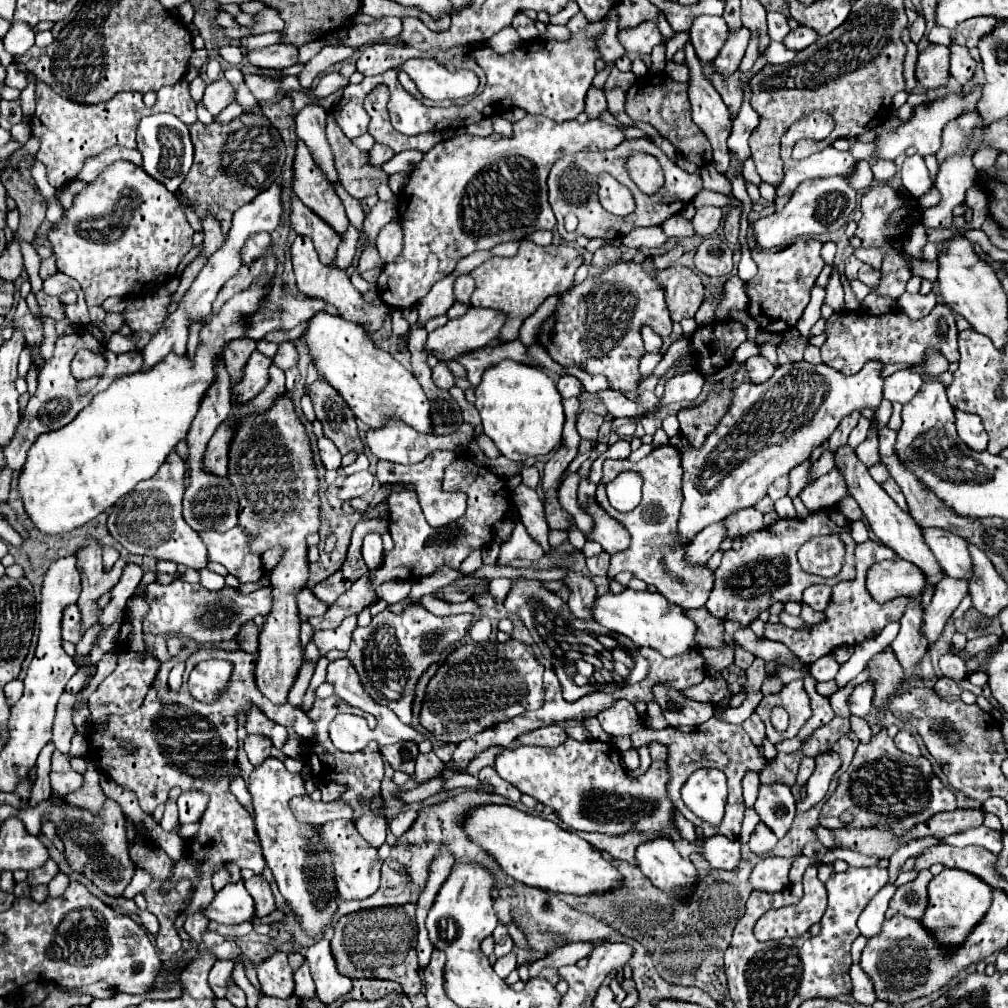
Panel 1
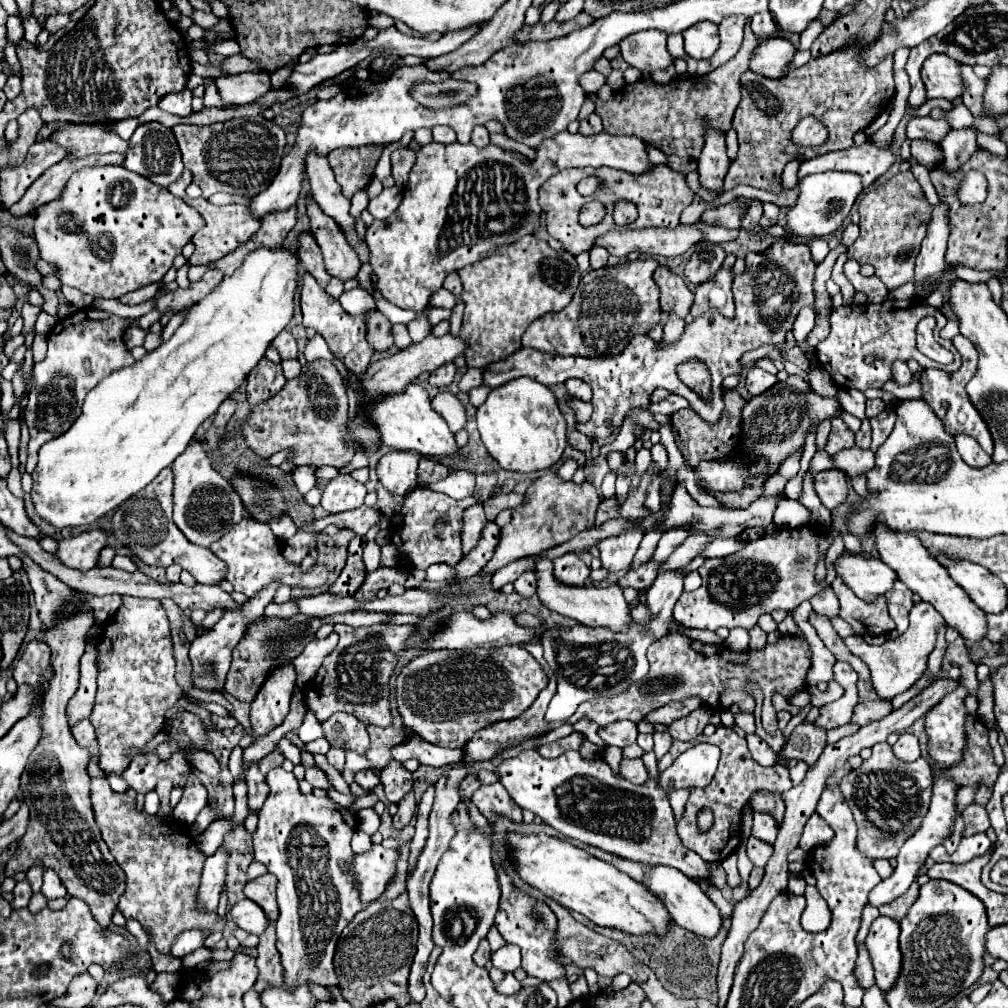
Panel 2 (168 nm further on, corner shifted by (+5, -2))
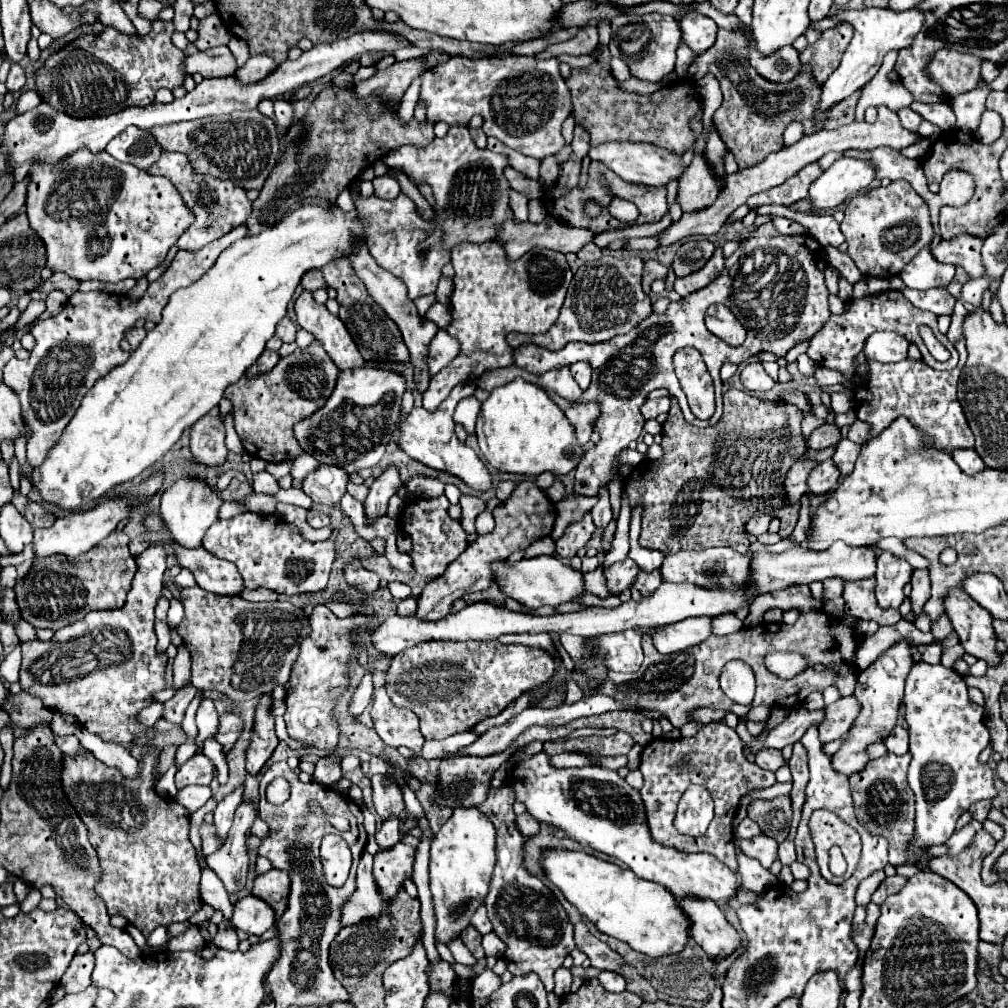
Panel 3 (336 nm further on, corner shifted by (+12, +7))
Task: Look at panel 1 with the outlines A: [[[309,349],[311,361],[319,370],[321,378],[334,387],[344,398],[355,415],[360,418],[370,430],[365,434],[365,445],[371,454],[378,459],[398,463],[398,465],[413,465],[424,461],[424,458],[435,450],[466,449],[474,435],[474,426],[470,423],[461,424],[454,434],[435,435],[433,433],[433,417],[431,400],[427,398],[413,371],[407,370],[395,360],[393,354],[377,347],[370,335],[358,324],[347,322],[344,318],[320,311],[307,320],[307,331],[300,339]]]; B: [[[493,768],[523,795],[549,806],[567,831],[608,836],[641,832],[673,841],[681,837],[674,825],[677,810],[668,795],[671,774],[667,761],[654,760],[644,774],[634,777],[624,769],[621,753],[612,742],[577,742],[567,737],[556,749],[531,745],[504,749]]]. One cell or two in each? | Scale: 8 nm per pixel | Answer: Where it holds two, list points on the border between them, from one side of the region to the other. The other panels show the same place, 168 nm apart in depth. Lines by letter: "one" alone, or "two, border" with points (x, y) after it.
A: two, border (370, 429), (382, 426), (388, 420), (400, 420), (419, 432), (433, 434)
B: one

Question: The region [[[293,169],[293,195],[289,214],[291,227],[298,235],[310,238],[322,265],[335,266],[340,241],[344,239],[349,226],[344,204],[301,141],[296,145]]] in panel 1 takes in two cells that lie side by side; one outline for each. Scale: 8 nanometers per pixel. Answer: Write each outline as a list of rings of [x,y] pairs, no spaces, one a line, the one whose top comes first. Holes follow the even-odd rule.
[[[301,141],[296,145],[293,169],[293,194],[343,240],[349,226],[344,204]]]
[[[292,195],[290,221],[292,229],[297,234],[310,238],[320,263],[325,266],[335,266],[338,247],[341,239],[330,226],[323,223],[322,218],[315,216],[310,208],[307,208],[298,196]]]

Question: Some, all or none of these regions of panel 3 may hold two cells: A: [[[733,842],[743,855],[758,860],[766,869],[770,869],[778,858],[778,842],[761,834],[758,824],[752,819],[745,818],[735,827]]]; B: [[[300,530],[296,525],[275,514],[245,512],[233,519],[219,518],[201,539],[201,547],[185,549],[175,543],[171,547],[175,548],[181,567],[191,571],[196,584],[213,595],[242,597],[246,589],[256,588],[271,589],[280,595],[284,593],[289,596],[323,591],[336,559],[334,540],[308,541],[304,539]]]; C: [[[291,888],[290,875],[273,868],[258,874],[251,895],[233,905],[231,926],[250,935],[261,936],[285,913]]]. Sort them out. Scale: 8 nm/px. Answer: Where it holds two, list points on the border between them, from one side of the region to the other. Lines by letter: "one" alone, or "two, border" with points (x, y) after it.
A: two, border (734, 833), (737, 833), (742, 838), (751, 838), (760, 834)
B: two, border (201, 547), (215, 556), (229, 560), (237, 569), (246, 588)
C: two, border (252, 894), (261, 898), (273, 910), (276, 918)

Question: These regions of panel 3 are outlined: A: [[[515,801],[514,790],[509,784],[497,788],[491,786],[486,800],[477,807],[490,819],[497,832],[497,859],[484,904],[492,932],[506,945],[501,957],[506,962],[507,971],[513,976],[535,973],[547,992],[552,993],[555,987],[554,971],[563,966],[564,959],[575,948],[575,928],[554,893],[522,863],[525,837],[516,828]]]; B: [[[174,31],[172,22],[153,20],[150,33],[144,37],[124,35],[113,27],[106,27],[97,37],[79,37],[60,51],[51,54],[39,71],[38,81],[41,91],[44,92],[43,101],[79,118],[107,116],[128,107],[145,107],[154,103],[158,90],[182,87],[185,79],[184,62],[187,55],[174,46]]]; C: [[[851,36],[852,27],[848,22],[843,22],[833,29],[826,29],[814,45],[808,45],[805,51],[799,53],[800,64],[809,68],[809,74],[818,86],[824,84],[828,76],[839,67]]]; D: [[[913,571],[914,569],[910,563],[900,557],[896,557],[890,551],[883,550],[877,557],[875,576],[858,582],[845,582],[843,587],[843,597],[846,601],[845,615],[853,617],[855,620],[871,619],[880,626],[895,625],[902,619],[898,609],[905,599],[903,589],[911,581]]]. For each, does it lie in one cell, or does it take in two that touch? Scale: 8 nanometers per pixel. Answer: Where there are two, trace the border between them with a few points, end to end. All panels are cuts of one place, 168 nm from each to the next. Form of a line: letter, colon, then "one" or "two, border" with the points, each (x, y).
A: one
B: one
C: one
D: two, border (875, 576), (874, 595), (876, 602), (882, 608), (897, 610)

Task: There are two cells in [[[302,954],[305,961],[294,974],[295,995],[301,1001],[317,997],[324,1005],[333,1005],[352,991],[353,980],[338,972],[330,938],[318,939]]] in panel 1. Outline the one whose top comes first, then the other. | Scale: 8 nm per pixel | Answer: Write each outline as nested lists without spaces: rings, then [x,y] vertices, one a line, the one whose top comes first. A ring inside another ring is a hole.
[[[330,938],[318,939],[302,954],[317,988],[317,998],[324,1005],[333,1005],[334,1001],[352,991],[353,980],[338,972]]]
[[[307,961],[295,971],[295,995],[299,996],[301,1001],[313,1001],[317,997],[317,988],[314,985]]]

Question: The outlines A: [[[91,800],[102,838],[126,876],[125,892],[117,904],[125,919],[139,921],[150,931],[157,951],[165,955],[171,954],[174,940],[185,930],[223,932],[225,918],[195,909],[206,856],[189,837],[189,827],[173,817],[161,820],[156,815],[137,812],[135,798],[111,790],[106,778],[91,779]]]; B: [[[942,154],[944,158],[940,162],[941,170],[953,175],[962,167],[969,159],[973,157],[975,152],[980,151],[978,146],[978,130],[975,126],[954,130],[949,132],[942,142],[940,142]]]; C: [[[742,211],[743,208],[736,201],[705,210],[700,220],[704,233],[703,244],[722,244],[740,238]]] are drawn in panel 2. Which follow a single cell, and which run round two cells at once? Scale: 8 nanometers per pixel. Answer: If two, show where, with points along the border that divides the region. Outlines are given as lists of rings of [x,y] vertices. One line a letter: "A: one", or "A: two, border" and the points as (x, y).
A: one
B: one
C: two, border (703, 225), (716, 225), (736, 228), (738, 230)

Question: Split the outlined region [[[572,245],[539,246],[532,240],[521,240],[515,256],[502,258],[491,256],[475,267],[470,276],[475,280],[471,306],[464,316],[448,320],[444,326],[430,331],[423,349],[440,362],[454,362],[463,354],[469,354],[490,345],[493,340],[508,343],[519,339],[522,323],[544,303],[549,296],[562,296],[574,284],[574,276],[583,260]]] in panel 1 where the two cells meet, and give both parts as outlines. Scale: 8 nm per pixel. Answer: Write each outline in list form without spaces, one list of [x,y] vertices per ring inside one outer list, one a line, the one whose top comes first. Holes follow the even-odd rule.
[[[524,239],[512,258],[491,256],[472,270],[470,276],[475,280],[476,290],[471,295],[471,306],[490,308],[505,315],[504,325],[497,337],[500,343],[518,340],[520,326],[538,310],[546,298],[562,296],[572,288],[576,271],[583,265],[582,256],[576,249],[567,244],[539,246],[532,240]]]
[[[470,306],[464,316],[448,320],[444,326],[430,331],[423,349],[427,355],[433,354],[440,362],[454,362],[463,354],[488,347],[490,342],[497,340],[504,322],[505,315],[502,312]]]

